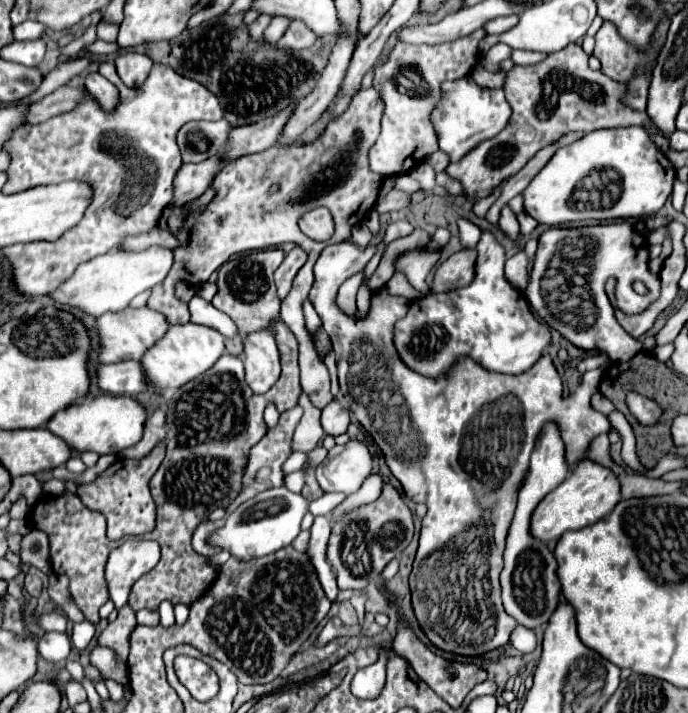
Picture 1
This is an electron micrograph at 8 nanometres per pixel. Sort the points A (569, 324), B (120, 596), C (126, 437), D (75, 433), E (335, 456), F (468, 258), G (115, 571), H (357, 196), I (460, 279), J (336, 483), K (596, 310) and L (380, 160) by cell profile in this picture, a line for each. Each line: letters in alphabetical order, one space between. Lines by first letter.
A K
B G
C D
E J
F I
H
L

